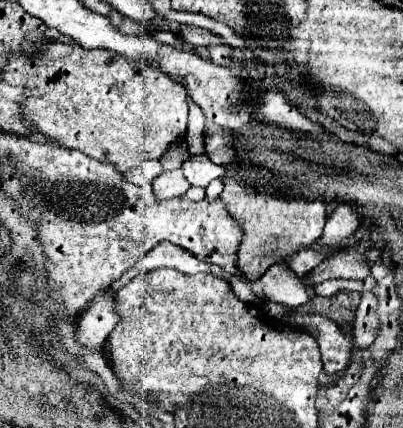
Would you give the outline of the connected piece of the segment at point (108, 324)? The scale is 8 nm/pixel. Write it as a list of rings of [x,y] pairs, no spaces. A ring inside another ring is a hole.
[[[104,290],[100,296],[96,296],[94,306],[102,306],[102,314],[94,314],[94,310],[86,310],[78,318],[76,328],[76,342],[80,342],[86,348],[98,350],[104,346],[104,340],[108,338],[110,330],[118,322],[118,314],[114,314],[114,296]]]

